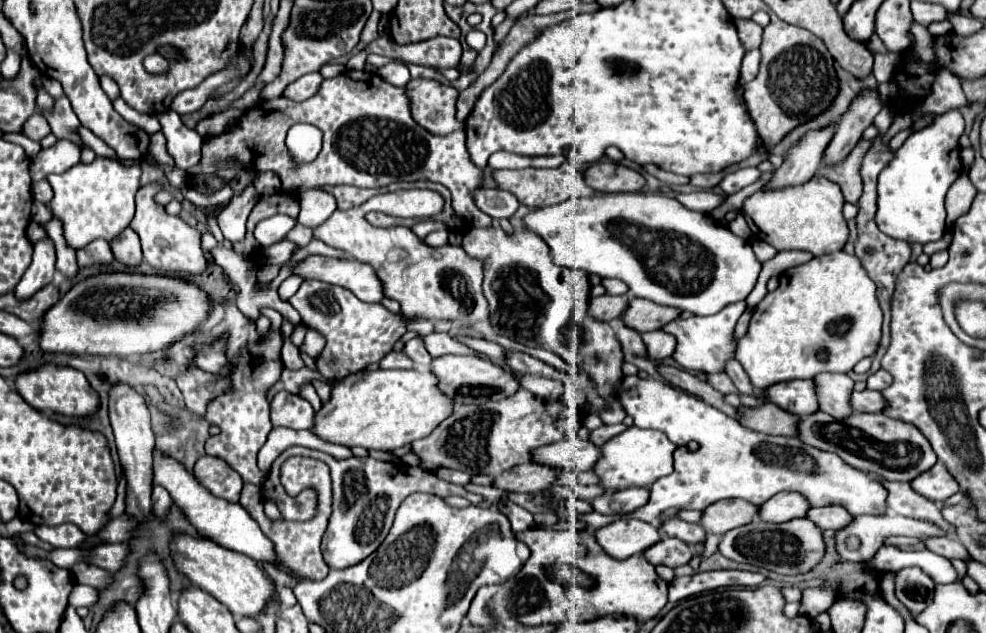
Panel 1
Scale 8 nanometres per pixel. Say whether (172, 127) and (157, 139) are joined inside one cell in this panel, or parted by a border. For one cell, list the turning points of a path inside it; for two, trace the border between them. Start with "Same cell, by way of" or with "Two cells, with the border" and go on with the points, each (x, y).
Two cells, with the border (162, 132), (166, 139), (167, 151), (169, 152), (169, 155), (173, 157), (174, 162), (176, 163), (176, 168)

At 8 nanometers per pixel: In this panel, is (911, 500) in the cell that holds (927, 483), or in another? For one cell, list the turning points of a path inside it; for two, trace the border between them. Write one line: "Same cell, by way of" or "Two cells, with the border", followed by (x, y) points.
Two cells, with the border (910, 482), (911, 487), (917, 493), (940, 505)

